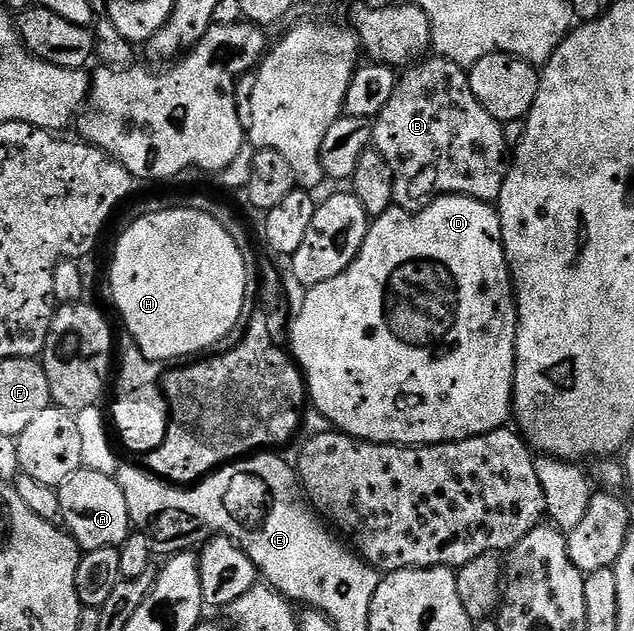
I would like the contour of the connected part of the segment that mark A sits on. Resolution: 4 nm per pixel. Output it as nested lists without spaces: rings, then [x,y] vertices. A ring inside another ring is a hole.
[[[81,467],[65,484],[59,485],[60,518],[68,535],[76,539],[84,552],[103,548],[120,548],[125,544],[134,525],[126,506],[126,494],[118,486],[115,476],[98,474]]]

